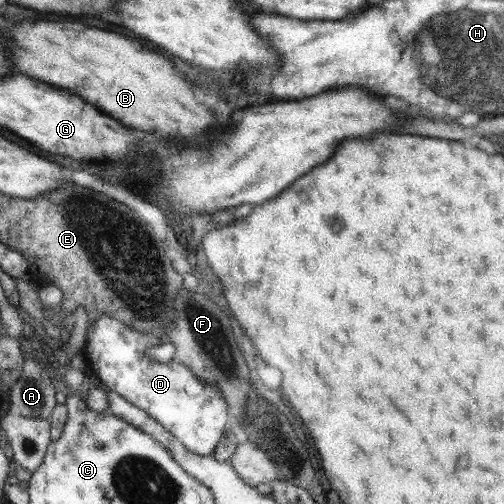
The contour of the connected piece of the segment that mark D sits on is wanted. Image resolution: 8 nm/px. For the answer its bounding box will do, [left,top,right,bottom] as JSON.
[81,316,229,457]

